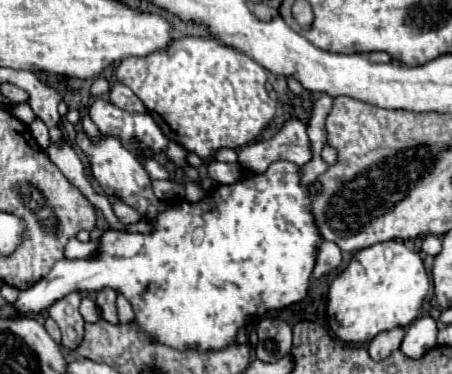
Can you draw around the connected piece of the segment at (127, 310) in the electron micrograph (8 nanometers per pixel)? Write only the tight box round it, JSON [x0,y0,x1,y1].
[117,294,133,324]

